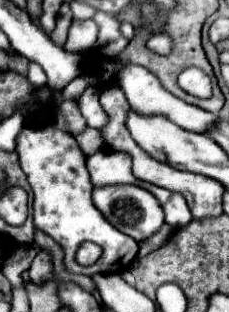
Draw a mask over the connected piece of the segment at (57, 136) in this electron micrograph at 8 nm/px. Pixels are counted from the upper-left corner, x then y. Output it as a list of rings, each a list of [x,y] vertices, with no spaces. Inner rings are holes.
[[[24,127],[16,137],[16,153],[20,157],[20,167],[28,175],[34,191],[34,225],[62,247],[66,271],[80,275],[108,275],[128,271],[136,259],[138,243],[112,227],[94,207],[86,155],[80,151],[76,139],[54,127]],[[84,241],[92,241],[102,247],[102,257],[90,267],[82,267],[74,259],[78,247]]]

